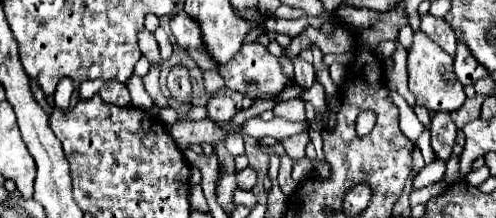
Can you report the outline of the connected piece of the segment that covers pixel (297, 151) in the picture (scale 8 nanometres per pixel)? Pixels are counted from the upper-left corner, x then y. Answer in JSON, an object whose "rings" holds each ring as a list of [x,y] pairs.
{"rings":[[[307,129],[302,132],[302,134],[294,134],[282,140],[282,146],[284,146],[286,154],[288,154],[292,160],[305,157],[305,148],[308,142],[310,142],[308,132],[309,130]]]}

